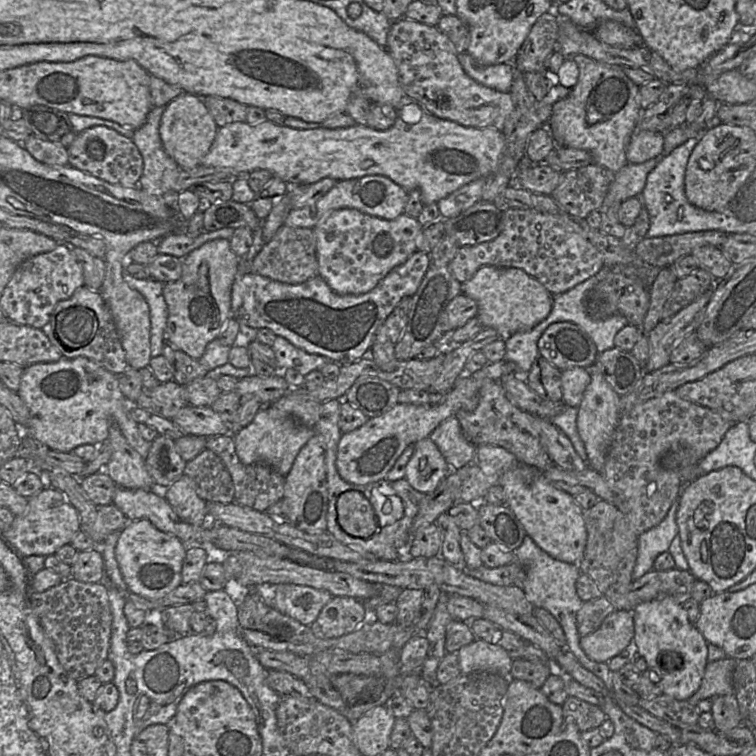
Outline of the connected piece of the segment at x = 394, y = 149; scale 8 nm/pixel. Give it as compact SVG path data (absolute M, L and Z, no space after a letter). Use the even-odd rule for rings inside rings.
M404 95L396 107L394 124L384 131L356 123L345 128L305 130L277 125L268 120L256 126L251 126L247 122L230 123L217 129L212 146L200 165L232 170L237 176L245 176L255 170L268 170L289 186L312 184L324 178L341 181L382 175L407 193L418 192L424 205L437 203L463 185L479 178L486 178L497 169L505 147L505 138L501 131L494 128L465 127L454 121L441 119L430 114L423 105L419 122L409 124L402 119L402 108L412 103L417 101Z

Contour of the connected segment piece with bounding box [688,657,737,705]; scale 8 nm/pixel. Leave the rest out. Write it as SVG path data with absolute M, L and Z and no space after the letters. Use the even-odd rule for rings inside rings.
M730 657L708 662L700 686L690 696L688 702L696 705L700 700L712 699L720 695L733 695L732 675L736 662L736 659Z

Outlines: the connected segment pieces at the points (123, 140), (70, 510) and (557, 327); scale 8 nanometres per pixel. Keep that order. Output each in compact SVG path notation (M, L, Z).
M93 126L77 134L67 152L71 167L113 185L135 187L142 174L143 160L132 140L105 126Z
M44 487L39 493L28 498L24 512L14 516L10 527L1 537L21 556L53 555L71 539L80 528L79 514L65 495L52 487Z
M554 322L537 342L539 355L563 371L573 367L589 368L597 358L591 337L572 322Z

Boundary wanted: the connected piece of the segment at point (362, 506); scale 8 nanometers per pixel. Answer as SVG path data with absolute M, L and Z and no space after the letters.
M347 490L337 497L336 517L340 528L348 535L361 537L374 531L367 499L356 490Z

